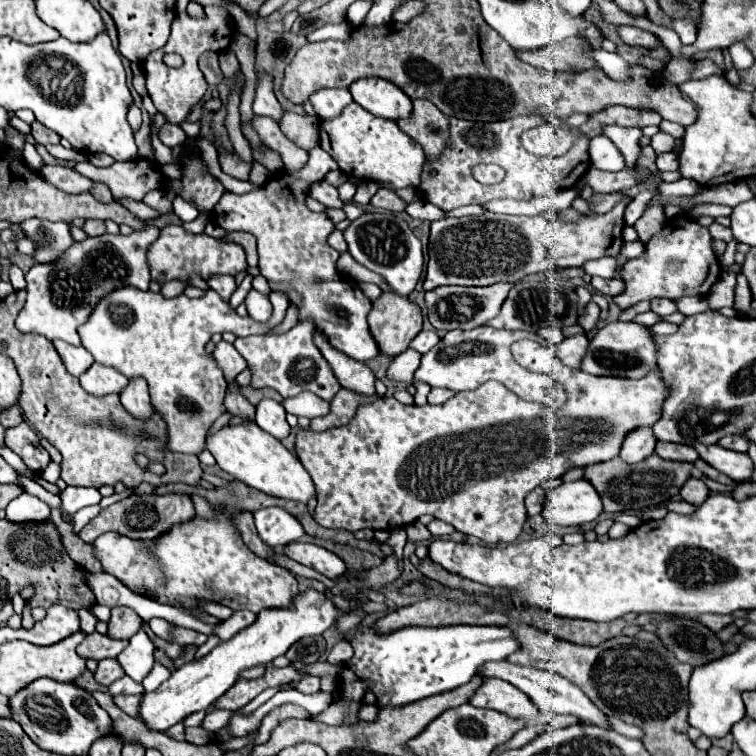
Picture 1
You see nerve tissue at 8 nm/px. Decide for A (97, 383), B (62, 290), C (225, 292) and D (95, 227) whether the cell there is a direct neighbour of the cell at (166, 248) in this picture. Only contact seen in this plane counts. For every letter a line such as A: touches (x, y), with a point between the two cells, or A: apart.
A: apart
B: touches (146, 255)
C: touches (220, 275)
D: apart

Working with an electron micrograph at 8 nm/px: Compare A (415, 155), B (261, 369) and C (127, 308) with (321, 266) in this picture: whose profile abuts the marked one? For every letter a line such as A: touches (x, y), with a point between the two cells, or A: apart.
A: touches (329, 155)
B: touches (312, 320)
C: touches (284, 292)

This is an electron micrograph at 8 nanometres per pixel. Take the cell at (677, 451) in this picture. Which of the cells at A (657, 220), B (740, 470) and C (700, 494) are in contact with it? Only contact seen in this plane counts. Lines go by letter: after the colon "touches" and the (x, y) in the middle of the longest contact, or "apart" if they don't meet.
A: apart
B: touches (697, 452)
C: apart

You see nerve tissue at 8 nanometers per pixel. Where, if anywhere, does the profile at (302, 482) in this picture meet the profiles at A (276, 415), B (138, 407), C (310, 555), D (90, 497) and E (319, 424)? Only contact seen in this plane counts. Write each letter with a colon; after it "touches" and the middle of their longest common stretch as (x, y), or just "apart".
A: touches (267, 431)
B: apart
C: apart
D: apart
E: apart

